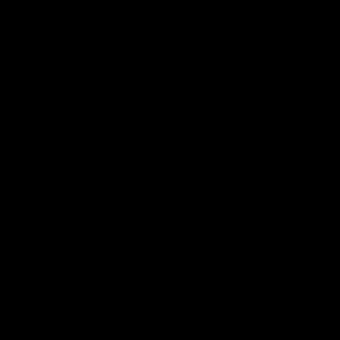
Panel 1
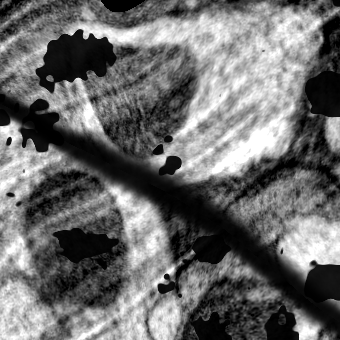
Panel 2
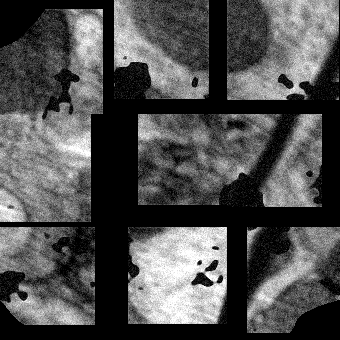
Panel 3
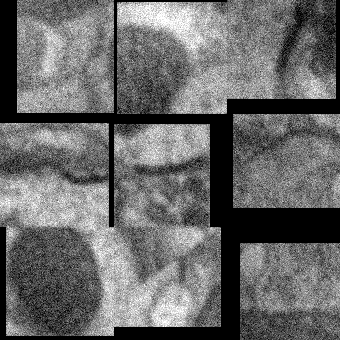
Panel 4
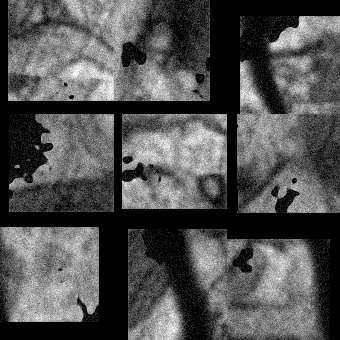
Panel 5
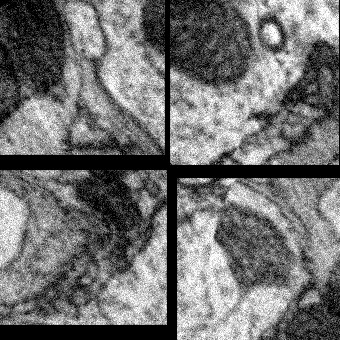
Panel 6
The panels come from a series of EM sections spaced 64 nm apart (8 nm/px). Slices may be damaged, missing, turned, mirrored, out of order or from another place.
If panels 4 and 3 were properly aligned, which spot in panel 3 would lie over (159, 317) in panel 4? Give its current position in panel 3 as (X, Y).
(94, 27)

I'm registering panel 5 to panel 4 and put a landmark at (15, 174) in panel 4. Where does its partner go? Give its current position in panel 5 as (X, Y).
(152, 130)

